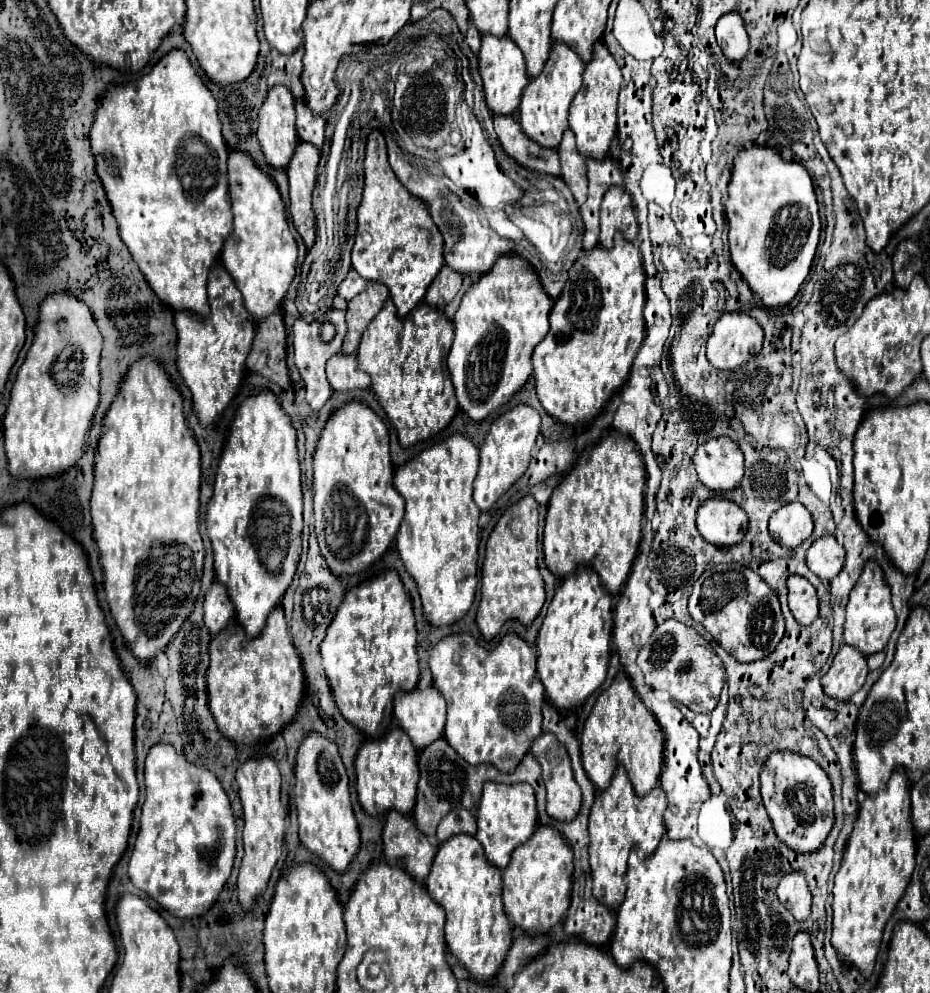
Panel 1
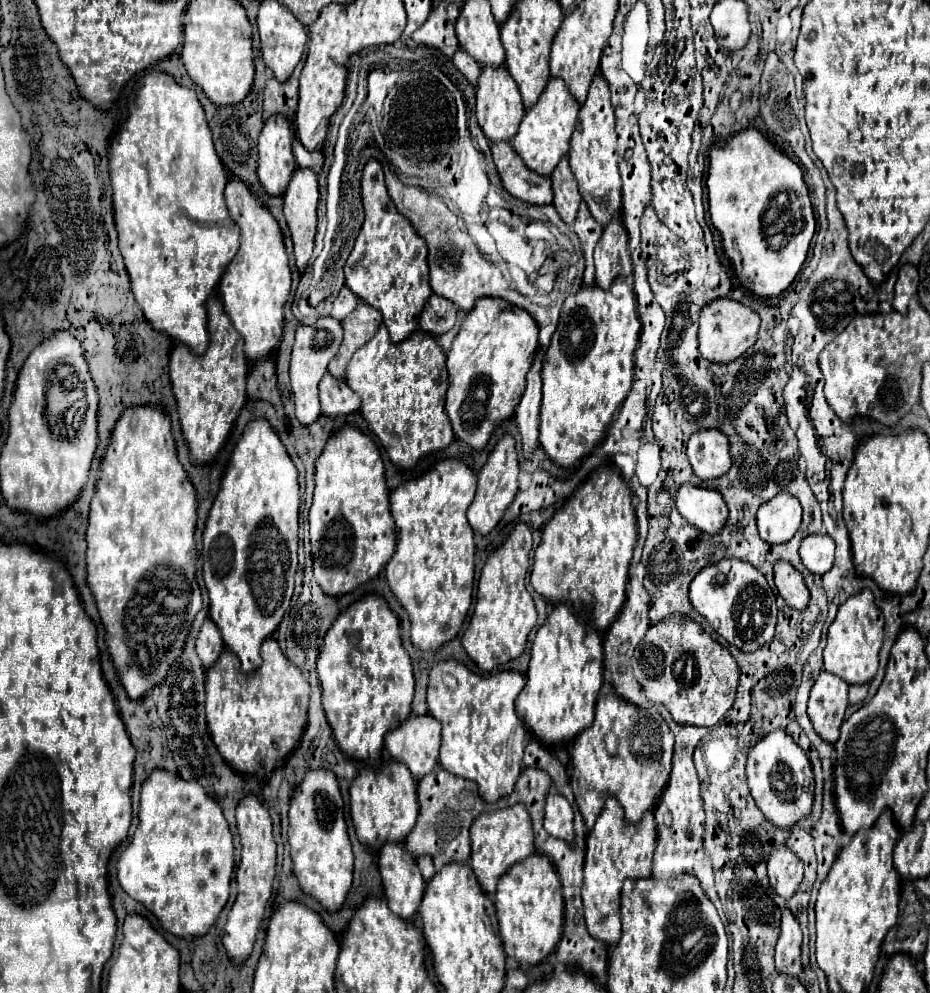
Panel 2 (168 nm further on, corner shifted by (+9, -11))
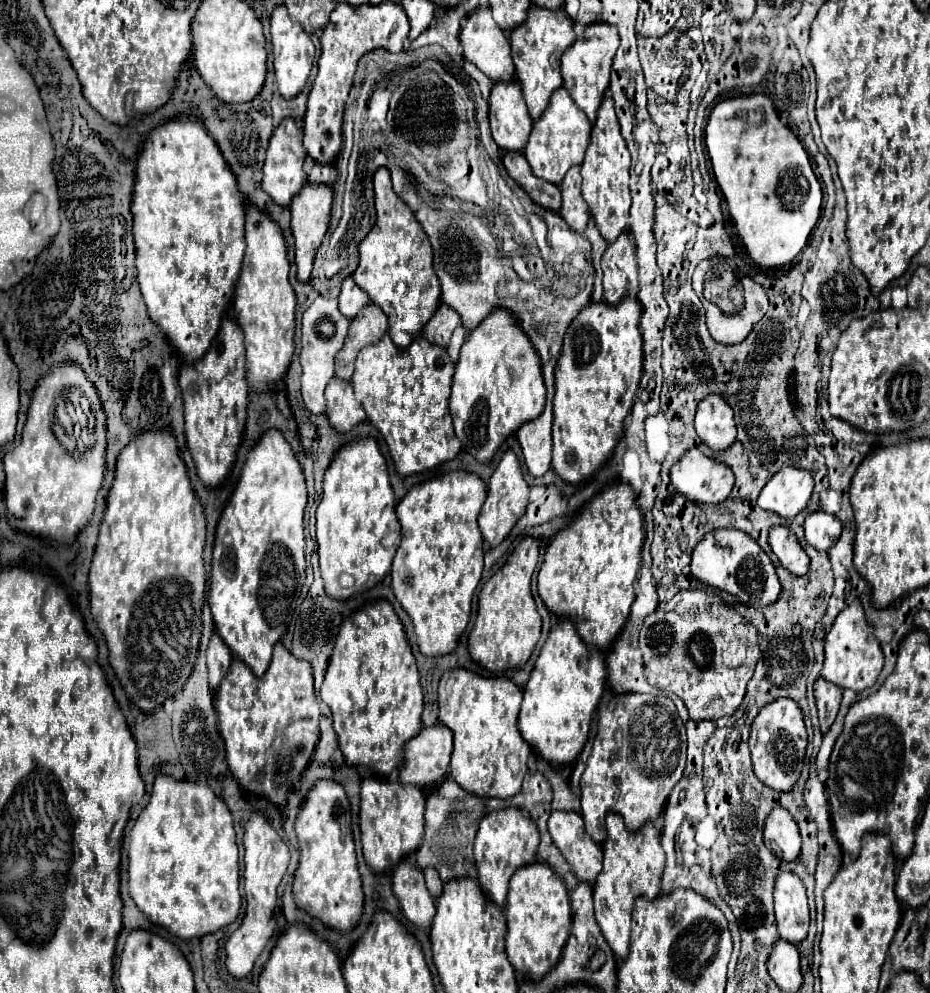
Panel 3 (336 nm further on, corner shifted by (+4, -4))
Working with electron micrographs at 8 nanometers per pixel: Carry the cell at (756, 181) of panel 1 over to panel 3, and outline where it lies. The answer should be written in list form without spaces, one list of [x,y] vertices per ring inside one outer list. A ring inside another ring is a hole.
[[[756,93],[718,103],[708,117],[704,141],[748,257],[764,271],[790,265],[808,245],[822,205],[822,187],[798,137],[778,119],[770,97]]]

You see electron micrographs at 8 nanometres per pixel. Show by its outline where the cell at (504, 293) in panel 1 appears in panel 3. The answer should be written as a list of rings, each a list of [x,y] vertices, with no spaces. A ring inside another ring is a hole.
[[[494,309],[468,333],[460,349],[450,395],[450,415],[456,437],[480,463],[488,463],[508,435],[522,423],[540,415],[544,397],[546,387],[540,371],[540,357],[532,341],[514,313],[508,309]]]

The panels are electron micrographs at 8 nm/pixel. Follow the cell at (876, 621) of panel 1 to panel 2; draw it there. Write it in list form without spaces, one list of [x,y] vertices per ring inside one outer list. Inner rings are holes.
[[[863,590],[855,596],[851,596],[845,604],[839,606],[837,618],[829,626],[827,632],[827,646],[823,650],[823,670],[831,672],[839,678],[843,678],[847,684],[867,684],[875,678],[877,666],[879,666],[879,650],[883,644],[883,614],[873,604],[873,594],[869,590]]]

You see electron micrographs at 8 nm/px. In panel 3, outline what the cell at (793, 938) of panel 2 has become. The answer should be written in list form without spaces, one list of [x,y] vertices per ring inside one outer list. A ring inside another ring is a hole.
[[[780,873],[774,887],[774,911],[778,933],[784,941],[798,947],[808,933],[808,901],[802,881],[792,873]]]

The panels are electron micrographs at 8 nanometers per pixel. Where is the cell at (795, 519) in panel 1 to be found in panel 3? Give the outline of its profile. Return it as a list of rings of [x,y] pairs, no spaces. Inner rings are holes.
[[[780,469],[762,489],[758,505],[764,511],[778,513],[782,519],[794,519],[806,509],[812,497],[812,475],[802,469]]]

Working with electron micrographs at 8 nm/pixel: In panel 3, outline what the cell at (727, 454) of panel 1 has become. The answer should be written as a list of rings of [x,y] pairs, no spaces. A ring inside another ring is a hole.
[[[708,395],[700,401],[694,427],[700,441],[706,443],[712,451],[724,451],[736,441],[734,413],[728,409],[728,403],[722,397]]]

